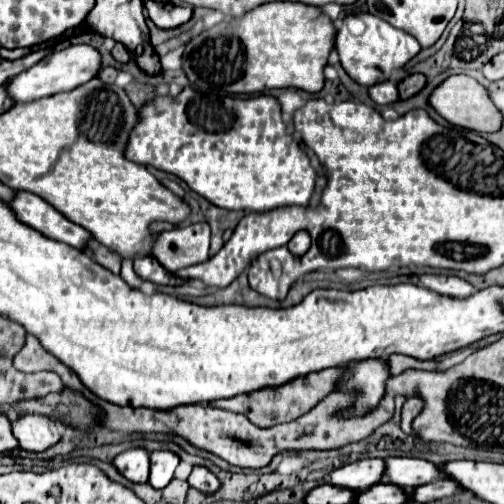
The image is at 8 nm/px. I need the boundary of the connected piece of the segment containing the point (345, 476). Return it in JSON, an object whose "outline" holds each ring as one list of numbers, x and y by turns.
{"outline":[[366,458,358,460,352,464,346,464,334,472,330,472,328,482,334,486,342,488,352,488,352,490,366,490,372,488,386,478,386,464,382,458]]}

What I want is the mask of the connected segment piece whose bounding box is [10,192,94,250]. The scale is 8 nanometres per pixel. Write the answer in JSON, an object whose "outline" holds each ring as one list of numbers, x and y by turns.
{"outline":[[18,192,10,206,20,222,30,224,52,240,60,240,78,250,84,250,88,242,94,242,94,236,86,228,70,222,52,204,32,192]]}

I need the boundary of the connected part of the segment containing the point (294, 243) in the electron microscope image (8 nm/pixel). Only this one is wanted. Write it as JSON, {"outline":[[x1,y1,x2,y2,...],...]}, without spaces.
{"outline":[[296,232,294,236,292,236,292,240,290,240,290,246,288,246,294,254,304,254,308,248,310,248,310,234,308,232]]}

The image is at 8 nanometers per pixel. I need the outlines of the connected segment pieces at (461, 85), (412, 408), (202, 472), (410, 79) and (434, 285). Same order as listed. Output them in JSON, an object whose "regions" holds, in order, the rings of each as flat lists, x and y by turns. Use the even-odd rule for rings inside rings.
{"regions":[[[466,74,448,76,440,86,434,88,428,102,444,120,448,120,450,124,460,126,460,128,468,128,468,130,476,130,476,132,496,132,502,124,502,114,490,100,486,88]],[[414,396,414,398,408,398,408,400,406,400,406,404,404,404,404,408,402,408,402,430,404,430,406,434,412,434,410,424,412,424,414,416,420,414,420,410,422,410,422,400,420,400,420,398]],[[194,466,192,474,188,478,188,484,202,490,202,492,206,492,206,494,210,494,218,488,218,478,206,466]],[[410,74,406,76,402,82,398,82,398,92,400,92,400,98,406,100,410,96,414,96,416,92,422,90,422,86,426,84,426,78,424,74]],[[422,274,420,286,444,296,454,296,454,298,466,298,476,292,476,288,470,282,452,274]]]}

